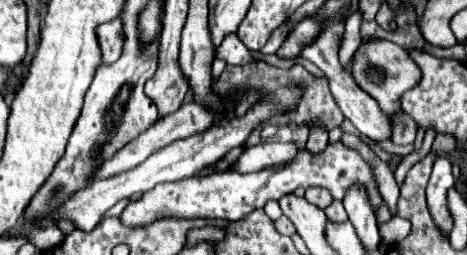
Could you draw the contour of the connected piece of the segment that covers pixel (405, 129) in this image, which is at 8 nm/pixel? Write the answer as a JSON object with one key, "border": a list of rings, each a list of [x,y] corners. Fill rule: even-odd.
{"border":[[[366,39],[366,41],[360,43],[360,47],[354,53],[352,77],[360,85],[360,89],[364,89],[368,95],[372,95],[378,101],[378,105],[380,105],[380,109],[384,113],[390,113],[394,117],[392,131],[396,131],[396,133],[392,133],[392,143],[396,143],[396,145],[412,145],[418,125],[416,125],[416,121],[412,121],[412,117],[402,113],[400,95],[404,91],[408,91],[410,87],[414,87],[420,81],[422,73],[420,73],[420,67],[408,57],[408,53],[400,45],[396,45],[392,41]]]}

